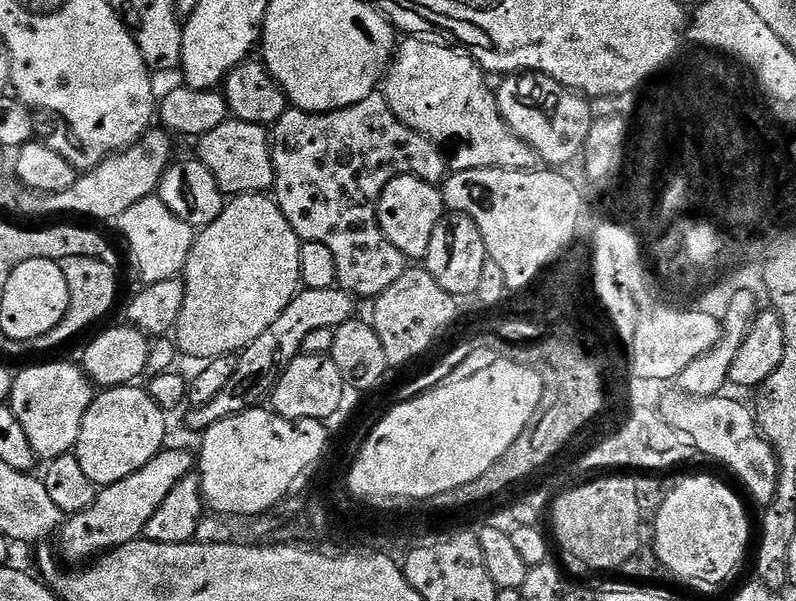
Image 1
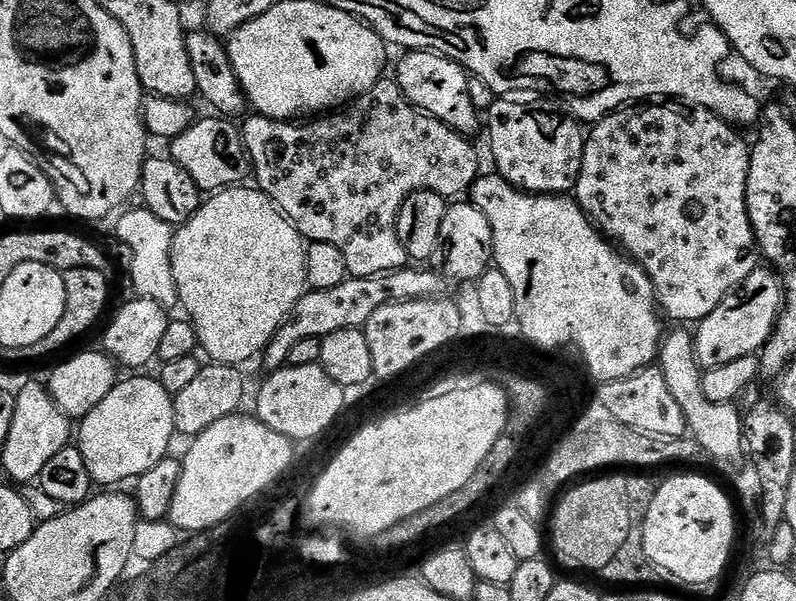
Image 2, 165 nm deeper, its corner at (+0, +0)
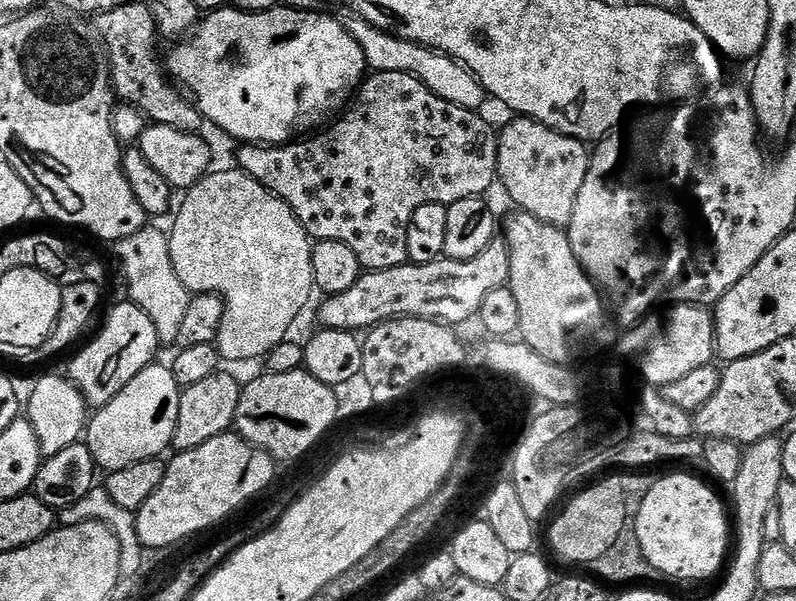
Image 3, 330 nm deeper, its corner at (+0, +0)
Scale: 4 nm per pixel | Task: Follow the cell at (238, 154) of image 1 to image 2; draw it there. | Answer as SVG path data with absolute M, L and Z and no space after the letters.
M216 118L220 120L197 119L196 123L186 130L186 134L178 134L170 142L171 159L180 164L188 172L201 193L211 194L219 192L229 186L240 186L250 176L250 161L248 147L244 144L244 134L239 127L236 128L231 119Z

